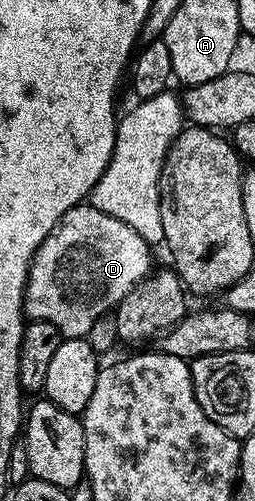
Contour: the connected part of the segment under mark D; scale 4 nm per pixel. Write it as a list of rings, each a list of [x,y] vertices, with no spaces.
[[[82,204],[71,208],[61,217],[61,225],[56,226],[43,240],[43,244],[33,254],[33,263],[29,265],[29,279],[25,285],[25,316],[29,320],[47,320],[59,328],[65,338],[84,338],[92,335],[93,325],[112,311],[145,278],[149,277],[154,265],[150,243],[127,228],[123,220],[99,212],[92,204]]]

